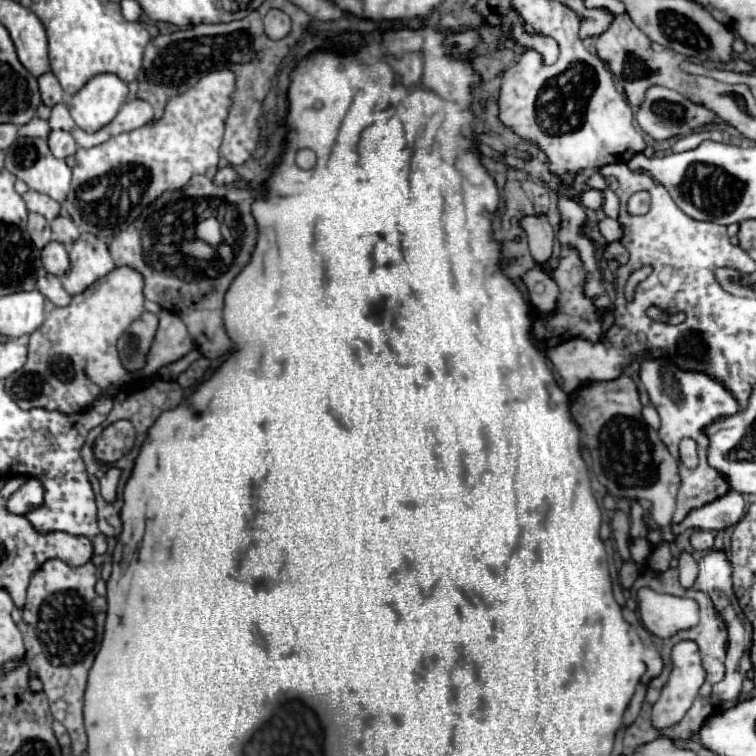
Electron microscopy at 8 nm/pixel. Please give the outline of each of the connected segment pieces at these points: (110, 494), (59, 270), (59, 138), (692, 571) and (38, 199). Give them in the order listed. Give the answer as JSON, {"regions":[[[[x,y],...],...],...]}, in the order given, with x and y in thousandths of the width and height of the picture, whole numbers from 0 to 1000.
{"regions":[[[[147,618],[147,620],[134,631],[134,655],[136,655],[142,663],[149,663],[149,660],[152,660],[152,647],[155,647],[157,628],[160,628],[160,623]]],[[[67,319],[57,327],[54,332],[54,345],[57,345],[57,353],[62,361],[73,361],[73,364],[83,364],[89,356],[91,356],[91,337],[89,337],[89,329],[75,321],[75,319]]],[[[67,173],[65,176],[65,197],[73,208],[86,210],[91,205],[99,205],[102,189],[94,181],[94,176],[89,176],[89,173]]],[[[903,731],[898,737],[898,771],[901,771],[901,776],[914,779],[922,761],[925,761],[925,747],[919,745],[919,739],[911,731]]],[[[36,253],[30,258],[33,269],[36,269],[36,276],[44,279],[44,282],[52,282],[57,284],[60,290],[73,290],[78,284],[78,276],[81,276],[81,269],[67,263],[65,258],[57,258],[57,255],[49,255],[49,253]]]]}

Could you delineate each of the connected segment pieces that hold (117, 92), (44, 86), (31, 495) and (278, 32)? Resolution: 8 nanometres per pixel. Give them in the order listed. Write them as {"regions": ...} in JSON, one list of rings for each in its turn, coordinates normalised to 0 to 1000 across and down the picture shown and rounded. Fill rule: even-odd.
{"regions":[[[[131,97],[89,134],[89,142],[110,173],[126,176],[152,155],[168,126],[171,118],[163,104],[147,97]]],[[[67,94],[60,97],[57,102],[52,102],[52,120],[54,120],[54,131],[62,142],[83,136],[83,118]]],[[[38,634],[9,660],[9,676],[30,681],[36,679],[36,673],[52,668],[52,663],[57,663],[57,644],[49,634]]],[[[358,12],[353,20],[351,20],[351,44],[358,49],[358,52],[372,52],[382,44],[385,38],[385,25],[374,17],[374,15],[366,15],[366,12]]]]}

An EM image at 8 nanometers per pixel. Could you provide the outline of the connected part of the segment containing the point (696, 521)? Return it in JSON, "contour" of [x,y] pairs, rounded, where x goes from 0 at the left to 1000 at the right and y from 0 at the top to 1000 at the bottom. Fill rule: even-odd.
{"contour":[[[964,649],[962,655],[930,668],[927,673],[914,676],[909,681],[909,689],[903,689],[903,694],[893,694],[893,705],[901,705],[903,700],[917,700],[917,697],[935,700],[935,702],[954,702],[975,694],[983,679],[985,679],[983,655],[975,649]]]}

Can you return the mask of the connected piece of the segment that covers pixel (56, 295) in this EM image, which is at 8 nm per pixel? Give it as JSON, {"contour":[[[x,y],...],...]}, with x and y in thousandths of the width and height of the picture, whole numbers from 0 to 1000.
{"contour":[[[54,364],[49,369],[49,382],[75,406],[94,401],[94,390],[83,382],[81,372],[73,364]]]}

